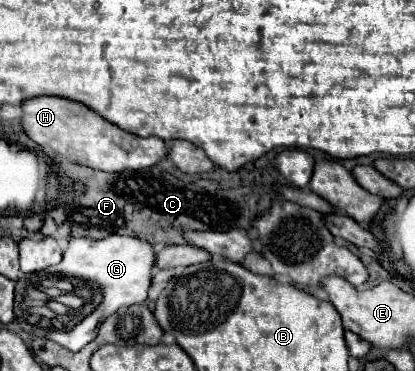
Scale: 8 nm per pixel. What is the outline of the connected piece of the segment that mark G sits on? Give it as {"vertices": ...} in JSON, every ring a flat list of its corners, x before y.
{"vertices":[[111,235,111,237,105,237,101,241,73,237,69,241,69,247,63,253,63,261,59,265,55,265,53,269,47,269,47,273,97,283,101,293,103,293,103,301,93,309,93,313,83,317,83,321,77,323,73,329,47,329,41,325,39,327,37,325,23,325,23,327,29,327,29,333,33,333,37,337,51,339,51,341,67,347,69,351,79,351,83,345,87,345,89,341,93,341,97,337,99,325,109,315,117,313,117,309,121,309,121,307,143,303,147,299,147,289,151,285,153,265,155,265,155,253,147,241,141,241,141,239,135,239,129,235]]}

